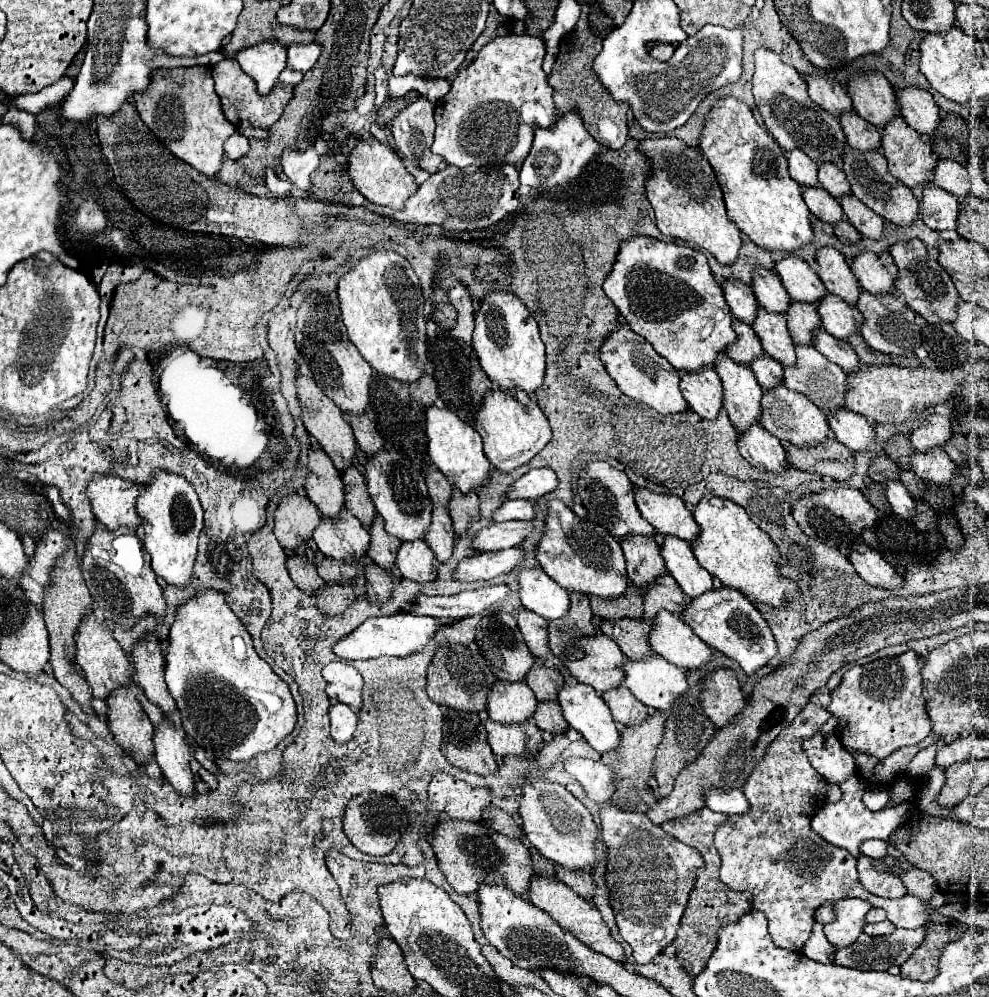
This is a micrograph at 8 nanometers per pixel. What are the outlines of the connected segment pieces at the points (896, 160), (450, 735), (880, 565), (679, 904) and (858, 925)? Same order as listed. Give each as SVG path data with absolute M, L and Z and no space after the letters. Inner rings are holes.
M901 116L891 118L885 128L881 128L881 150L889 162L889 172L909 188L929 182L935 164L931 144L923 142L921 134L915 132Z
M447 708L443 718L441 752L447 760L469 772L489 776L497 772L497 762L485 740L485 728L475 712Z
M851 544L849 548L849 562L857 570L861 578L865 578L869 584L881 586L881 588L897 588L903 584L903 578L869 546L865 544Z
M579 760L573 776L585 794L599 804L601 842L607 848L605 884L609 888L609 900L619 934L633 948L631 956L635 962L647 964L677 938L679 920L693 888L693 880L705 862L697 850L673 840L667 832L661 832L661 828L645 814L611 806L615 774L603 762Z
M839 900L835 908L837 920L833 924L827 924L823 932L835 948L845 948L851 946L863 932L865 914L871 910L871 904L865 900Z

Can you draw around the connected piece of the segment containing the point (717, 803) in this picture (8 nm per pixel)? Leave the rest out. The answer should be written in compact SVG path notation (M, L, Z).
M707 788L703 792L705 806L711 808L713 812L721 814L745 814L749 810L745 794L739 792L737 788L731 790L719 790L719 788Z

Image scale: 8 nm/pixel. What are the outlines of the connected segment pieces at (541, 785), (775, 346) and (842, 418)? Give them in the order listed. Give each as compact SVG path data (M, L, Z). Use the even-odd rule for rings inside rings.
M547 778L523 782L519 818L525 840L545 858L571 870L591 870L595 862L595 836L599 836L597 826L589 810L561 784L555 784Z
M757 308L757 318L751 324L757 338L761 340L761 346L765 354L781 362L783 366L795 364L795 344L789 336L789 330L785 328L785 316L767 312L765 308Z
M839 408L837 412L827 412L827 424L833 430L835 438L853 452L869 450L875 440L875 430L861 414Z

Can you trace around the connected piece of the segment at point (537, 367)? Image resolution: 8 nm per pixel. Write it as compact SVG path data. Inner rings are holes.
M489 288L475 312L473 350L489 380L501 390L521 388L533 394L545 376L545 346L539 336L537 322L529 314L519 296L501 288Z

